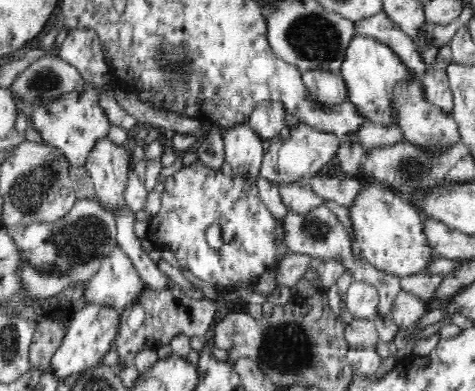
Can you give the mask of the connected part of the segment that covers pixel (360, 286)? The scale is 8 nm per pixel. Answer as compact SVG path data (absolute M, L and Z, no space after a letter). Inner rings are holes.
M352 280L346 293L347 310L356 319L373 319L379 305L378 289L364 281Z

